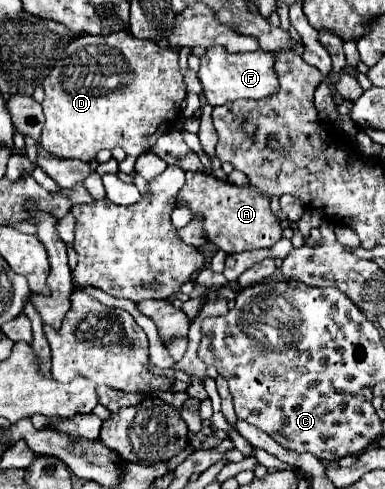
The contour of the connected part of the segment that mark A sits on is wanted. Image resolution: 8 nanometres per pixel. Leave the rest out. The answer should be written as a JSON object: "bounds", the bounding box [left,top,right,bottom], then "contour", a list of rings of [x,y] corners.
{"bounds":[177,172,283,254],"contour":[[[187,172],[187,182],[177,194],[177,206],[189,208],[193,220],[203,222],[207,240],[225,254],[241,254],[257,248],[271,248],[283,238],[283,228],[269,208],[269,198],[263,198],[251,186],[235,186],[219,180],[209,172]]]}

